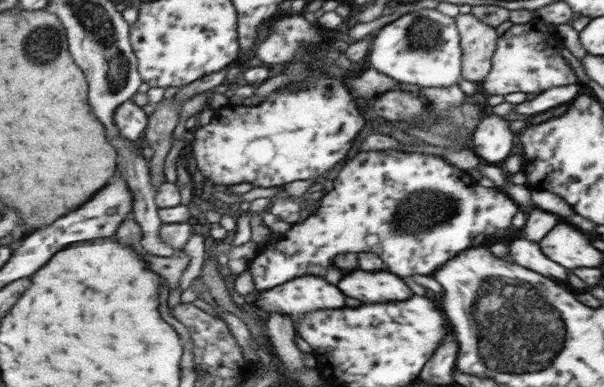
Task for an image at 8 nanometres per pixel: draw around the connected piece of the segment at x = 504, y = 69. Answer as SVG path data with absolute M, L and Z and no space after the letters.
M533 16L524 24L513 24L497 38L492 68L482 81L482 88L489 95L502 97L511 92L524 92L524 94L532 92L537 95L542 90L574 82L576 76L560 54L560 42L554 36L554 28L550 23L542 24L540 18Z

